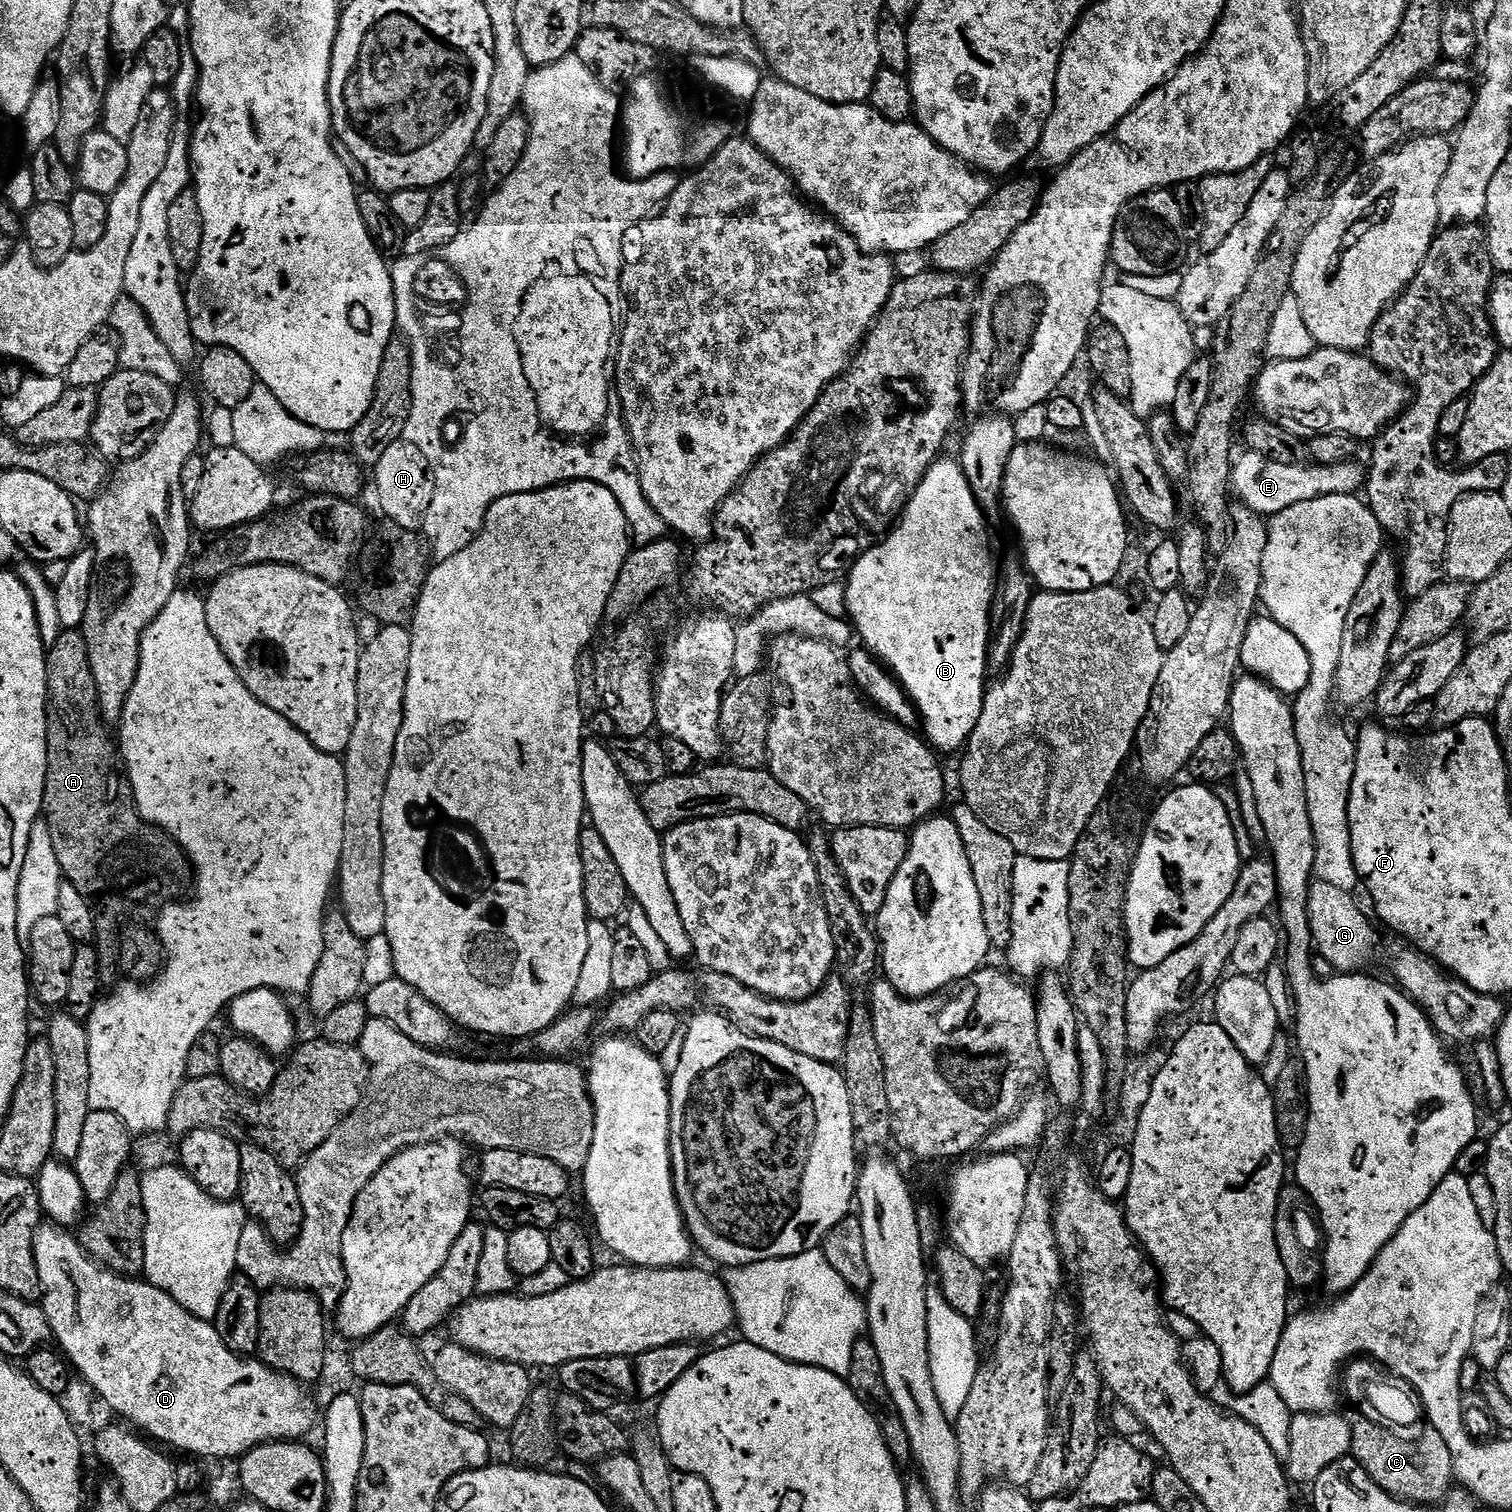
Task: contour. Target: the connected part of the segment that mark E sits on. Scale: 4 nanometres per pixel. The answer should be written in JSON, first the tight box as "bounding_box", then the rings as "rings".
{"bounding_box":[1230,451,1366,518],"rings":[[[1245,451],[1244,456],[1237,455],[1232,465],[1232,476],[1230,488],[1235,499],[1239,503],[1245,504],[1251,512],[1258,512],[1265,518],[1278,515],[1282,510],[1290,506],[1296,506],[1298,502],[1313,500],[1319,496],[1329,496],[1330,494],[1346,494],[1347,496],[1359,493],[1366,484],[1366,472],[1363,467],[1359,468],[1359,463],[1347,462],[1345,464],[1318,464],[1315,462],[1301,462],[1298,464],[1283,464],[1267,460],[1262,454]]]}

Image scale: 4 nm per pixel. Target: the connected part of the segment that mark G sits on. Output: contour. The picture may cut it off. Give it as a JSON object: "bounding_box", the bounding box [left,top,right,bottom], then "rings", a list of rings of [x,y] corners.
{"bounding_box":[1307,880,1376,974],"rings":[[[1316,880],[1308,891],[1307,913],[1315,951],[1340,974],[1356,974],[1367,969],[1364,967],[1376,944],[1372,924],[1367,914],[1356,905],[1356,898],[1353,893],[1338,890],[1338,886],[1330,886],[1321,880]]]}

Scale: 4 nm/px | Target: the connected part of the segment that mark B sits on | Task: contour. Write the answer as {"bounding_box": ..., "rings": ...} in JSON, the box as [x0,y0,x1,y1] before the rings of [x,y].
{"bounding_box":[844,459,998,753],"rings":[[[937,459],[931,464],[926,473],[920,479],[912,497],[908,499],[898,516],[898,523],[889,527],[884,536],[884,540],[877,539],[871,548],[865,548],[864,552],[857,558],[856,563],[848,569],[846,573],[846,583],[844,584],[844,594],[846,606],[848,607],[847,619],[858,640],[861,640],[863,647],[871,652],[891,675],[895,676],[896,683],[904,689],[912,705],[918,713],[919,723],[924,723],[923,735],[927,743],[931,745],[937,753],[956,752],[959,753],[971,738],[974,726],[978,726],[978,718],[982,714],[984,705],[984,675],[989,675],[988,666],[988,645],[992,635],[992,602],[994,593],[998,588],[998,560],[992,557],[992,544],[988,541],[988,528],[984,525],[985,513],[980,511],[976,500],[972,497],[972,491],[968,485],[968,479],[963,470],[960,469],[959,459],[944,460]]]}

